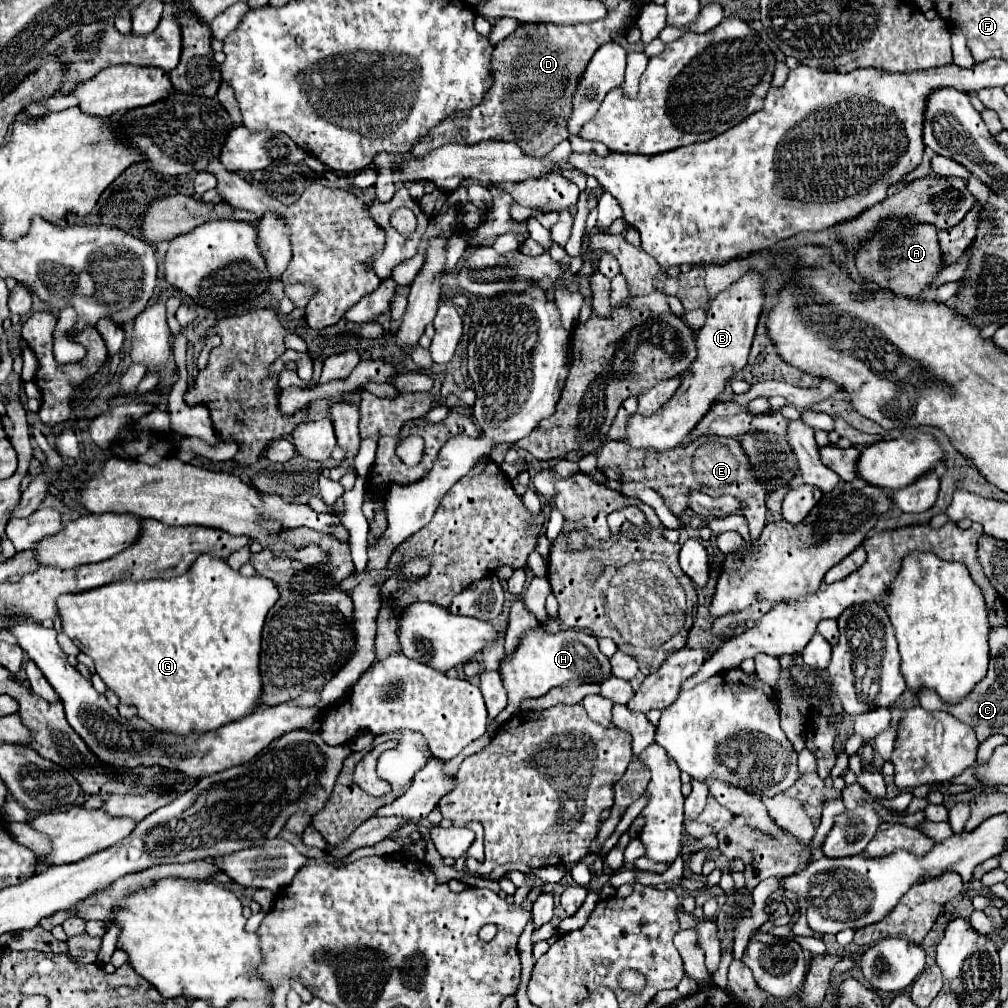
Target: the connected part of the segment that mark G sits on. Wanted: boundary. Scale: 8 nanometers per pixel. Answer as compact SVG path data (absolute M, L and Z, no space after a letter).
M198 556L196 562L190 566L190 570L178 578L170 578L170 580L122 580L122 582L114 582L114 584L106 584L102 588L94 588L90 592L80 592L80 594L66 594L58 598L58 612L62 618L62 630L66 632L66 636L70 636L70 640L84 652L88 654L94 664L96 664L96 672L98 676L104 680L104 684L108 686L108 690L112 690L122 704L130 704L130 706L138 706L138 718L146 720L148 724L152 724L158 732L172 732L176 736L190 736L190 734L206 734L206 732L214 732L230 722L236 722L248 714L252 714L254 710L260 708L260 696L262 696L262 678L260 678L260 642L262 642L262 628L264 628L264 620L266 614L270 610L270 606L278 600L278 590L274 586L274 582L266 580L264 576L252 576L246 578L240 572L232 570L228 566L226 560L222 558L214 558L214 556Z

